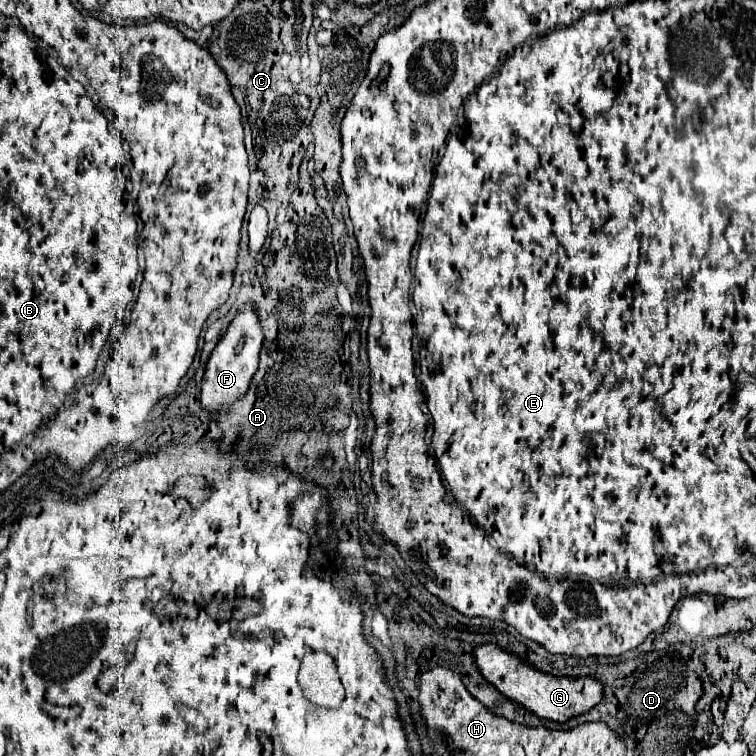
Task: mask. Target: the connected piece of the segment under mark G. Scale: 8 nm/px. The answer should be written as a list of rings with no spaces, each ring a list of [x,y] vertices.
[[[483,643],[473,649],[475,665],[479,673],[489,681],[499,693],[503,693],[507,699],[523,705],[525,709],[533,711],[541,719],[551,719],[551,721],[567,721],[571,717],[583,715],[589,709],[593,709],[601,697],[603,697],[603,685],[593,679],[593,677],[553,677],[537,671],[535,667],[523,663],[521,659],[513,657],[511,653],[499,649],[493,643]]]

